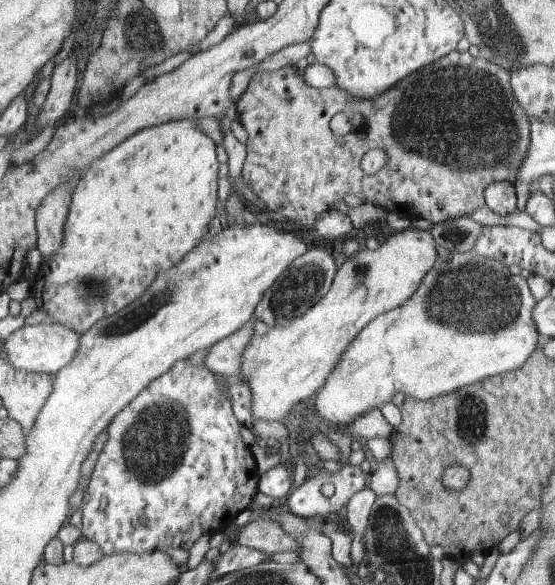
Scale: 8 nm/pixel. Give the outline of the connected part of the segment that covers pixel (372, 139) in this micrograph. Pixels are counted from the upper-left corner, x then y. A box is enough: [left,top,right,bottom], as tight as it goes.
[236,53,531,225]

